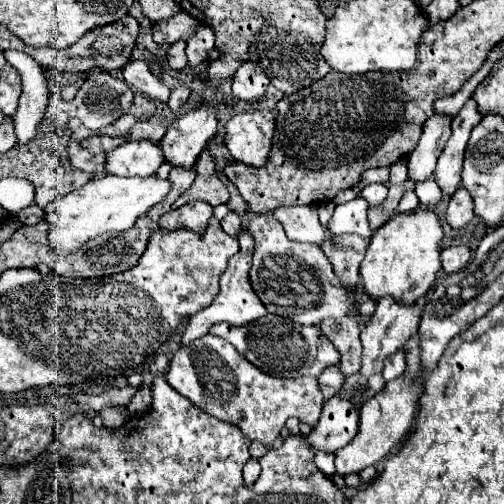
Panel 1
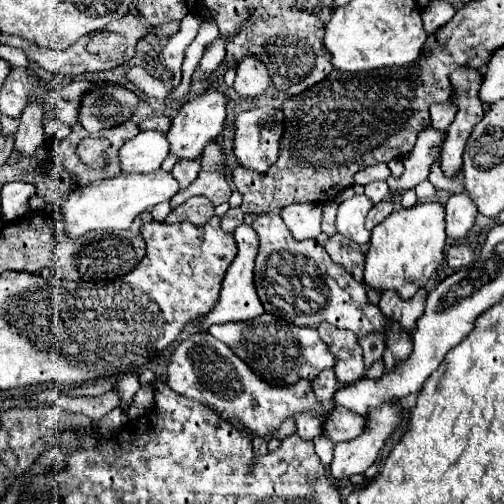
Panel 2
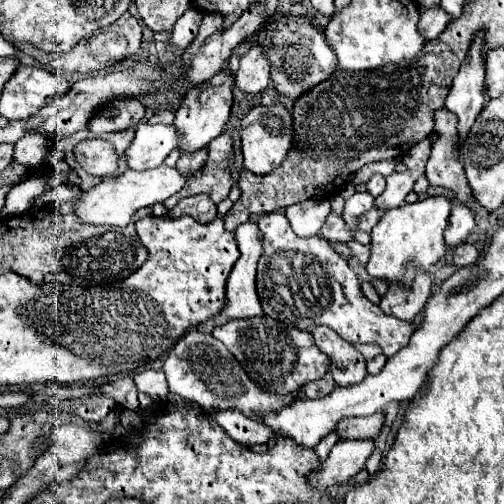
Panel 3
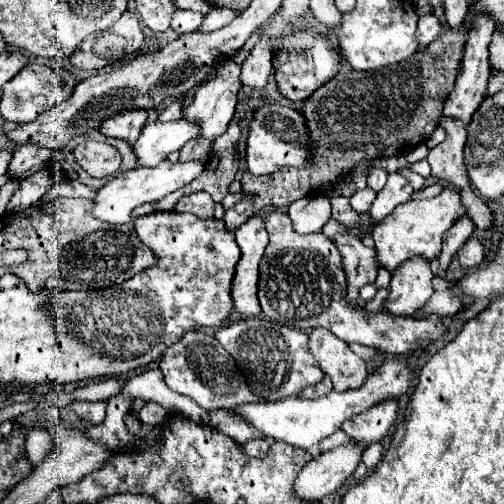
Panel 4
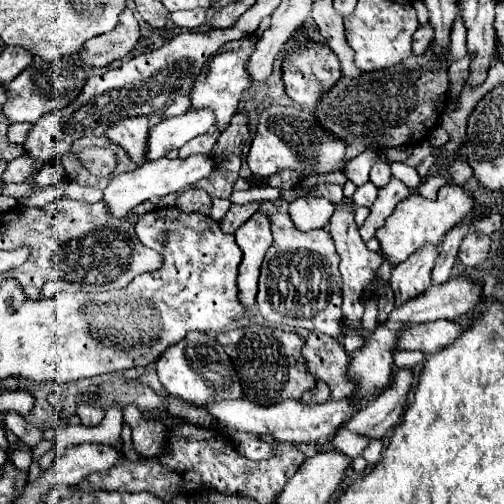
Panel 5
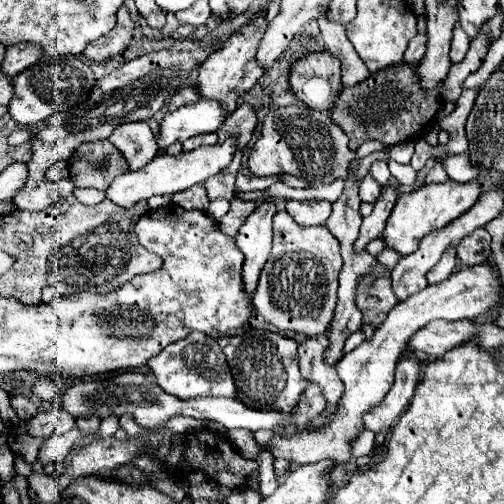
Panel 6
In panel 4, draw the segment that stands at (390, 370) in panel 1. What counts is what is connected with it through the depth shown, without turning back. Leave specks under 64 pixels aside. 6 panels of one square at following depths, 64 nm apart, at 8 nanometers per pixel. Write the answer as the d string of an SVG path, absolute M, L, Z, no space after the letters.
M270 212L262 214L266 222L266 230L270 234L270 242L266 248L266 254L260 262L260 282L258 282L258 300L262 306L262 314L280 324L290 324L300 330L312 330L312 328L328 328L334 336L338 336L344 342L360 342L366 346L374 346L384 354L404 354L412 352L418 346L432 346L440 338L444 338L450 328L442 320L416 320L408 316L392 316L388 312L378 312L372 316L366 316L364 308L352 308L346 304L346 280L342 272L342 258L334 246L334 242L324 234L324 232L314 232L314 234L298 234L292 228L292 220L284 212Z

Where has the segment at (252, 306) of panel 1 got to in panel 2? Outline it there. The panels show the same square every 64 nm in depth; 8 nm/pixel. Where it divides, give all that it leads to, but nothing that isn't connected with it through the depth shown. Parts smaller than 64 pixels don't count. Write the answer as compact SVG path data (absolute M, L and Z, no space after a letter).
M242 224L236 228L234 232L236 244L238 244L238 256L234 258L234 262L230 264L224 282L222 282L222 292L220 292L220 300L214 306L214 310L210 314L204 316L204 322L200 324L202 330L208 330L212 324L222 324L222 322L242 322L242 320L252 320L260 314L264 314L264 308L256 296L254 290L254 260L258 256L258 246L260 246L260 238L256 236L254 228L248 224Z

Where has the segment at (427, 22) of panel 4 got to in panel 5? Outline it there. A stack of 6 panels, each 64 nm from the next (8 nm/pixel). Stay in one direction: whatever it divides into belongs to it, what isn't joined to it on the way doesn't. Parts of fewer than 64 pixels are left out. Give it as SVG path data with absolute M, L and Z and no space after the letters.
M428 24L426 26L420 26L416 30L416 34L412 36L412 54L422 56L428 50L430 42L432 42L432 28Z

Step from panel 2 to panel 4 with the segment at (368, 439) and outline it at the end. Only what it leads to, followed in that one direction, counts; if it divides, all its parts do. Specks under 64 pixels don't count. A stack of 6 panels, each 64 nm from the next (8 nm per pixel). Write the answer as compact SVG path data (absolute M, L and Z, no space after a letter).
M348 444L310 460L294 480L294 496L304 502L322 502L334 494L342 482L356 470L364 444Z

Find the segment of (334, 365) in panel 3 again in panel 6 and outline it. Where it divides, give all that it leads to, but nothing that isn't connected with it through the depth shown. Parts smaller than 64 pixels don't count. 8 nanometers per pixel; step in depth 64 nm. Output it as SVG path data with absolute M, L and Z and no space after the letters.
M326 336L308 338L298 346L300 374L306 380L310 380L310 382L314 382L314 384L318 384L322 388L322 396L326 398L326 408L334 410L340 396L342 396L342 392L344 392L344 386L342 386L334 366L324 364L322 352L326 350L326 346L328 346Z

